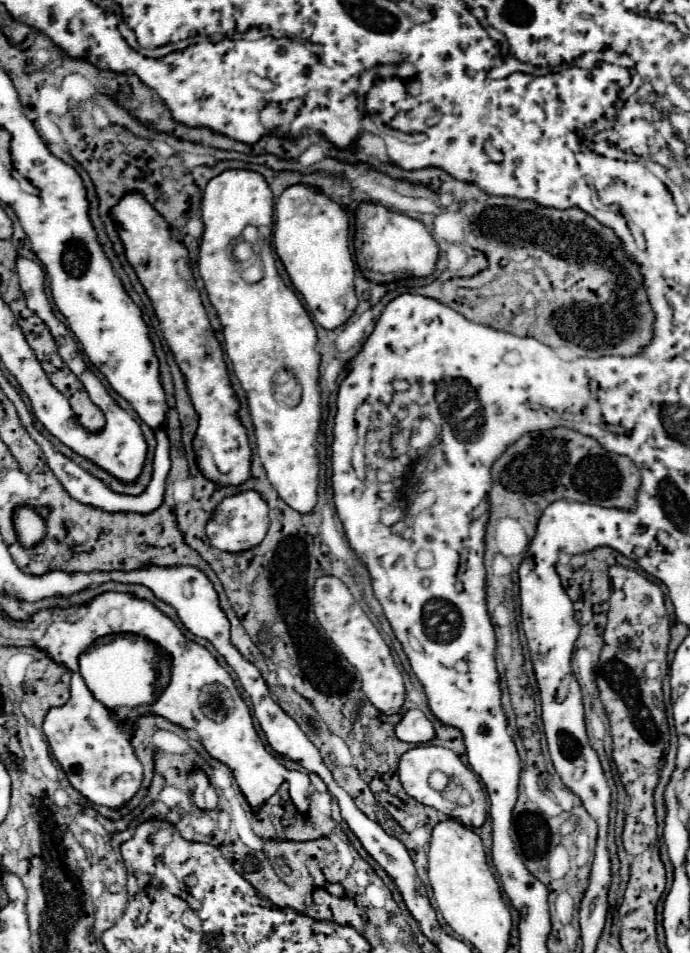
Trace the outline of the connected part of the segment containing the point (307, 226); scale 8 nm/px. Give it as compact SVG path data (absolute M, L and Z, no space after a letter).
M292 185L288 187L275 205L274 233L275 253L280 257L290 281L302 293L312 320L324 329L336 329L354 313L358 299L354 295L354 265L348 247L348 215L344 207L332 203L326 195L316 193L312 187Z

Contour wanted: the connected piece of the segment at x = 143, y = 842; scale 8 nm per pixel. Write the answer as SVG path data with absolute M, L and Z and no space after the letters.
M144 821L138 825L134 837L122 845L122 857L126 861L126 867L132 877L138 873L152 875L154 873L154 853L152 843L148 841L150 833L158 827L166 827L164 821Z

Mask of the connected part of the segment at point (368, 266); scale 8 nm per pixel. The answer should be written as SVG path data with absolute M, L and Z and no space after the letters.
M374 203L374 215L364 223L364 227L358 231L356 229L356 212L355 212L355 234L353 243L353 251L355 261L361 273L370 281L380 284L388 284L404 278L425 278L434 271L436 259L438 259L438 247L432 239L432 235L428 233L428 229L419 220L406 217L402 213L390 211L381 204Z

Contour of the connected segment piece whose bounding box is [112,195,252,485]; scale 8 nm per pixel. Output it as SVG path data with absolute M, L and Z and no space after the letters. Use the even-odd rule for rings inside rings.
M126 195L114 209L112 219L118 223L118 233L126 247L126 257L136 269L140 283L150 297L164 337L180 365L188 393L200 415L193 447L200 457L202 473L218 485L242 485L250 477L252 451L248 445L246 429L236 419L238 401L230 387L228 371L222 361L222 351L202 307L199 291L192 274L189 253L180 241L172 239L172 231L140 195ZM212 349L212 355L206 353Z

